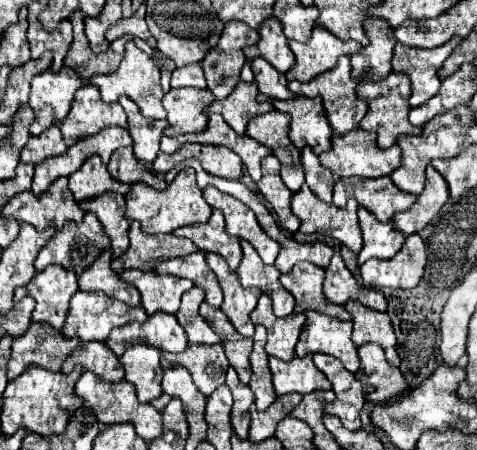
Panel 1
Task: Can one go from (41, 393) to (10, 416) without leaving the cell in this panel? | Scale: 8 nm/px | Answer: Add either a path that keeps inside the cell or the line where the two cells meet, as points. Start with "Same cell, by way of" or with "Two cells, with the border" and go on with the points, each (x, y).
Same cell, by way of (24, 404)

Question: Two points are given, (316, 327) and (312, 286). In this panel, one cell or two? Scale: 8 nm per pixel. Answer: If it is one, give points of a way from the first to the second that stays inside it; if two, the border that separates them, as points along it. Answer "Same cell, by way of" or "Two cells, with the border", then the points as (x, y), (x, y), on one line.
Two cells, with the border (305, 313), (308, 311), (317, 311), (329, 316), (333, 316), (333, 318), (339, 318), (339, 320), (351, 320)

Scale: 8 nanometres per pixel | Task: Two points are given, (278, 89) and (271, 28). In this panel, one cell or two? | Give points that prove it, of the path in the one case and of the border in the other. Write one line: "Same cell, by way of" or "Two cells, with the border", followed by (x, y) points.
Two cells, with the border (251, 61), (256, 57), (264, 58), (274, 66), (274, 69), (286, 75)

